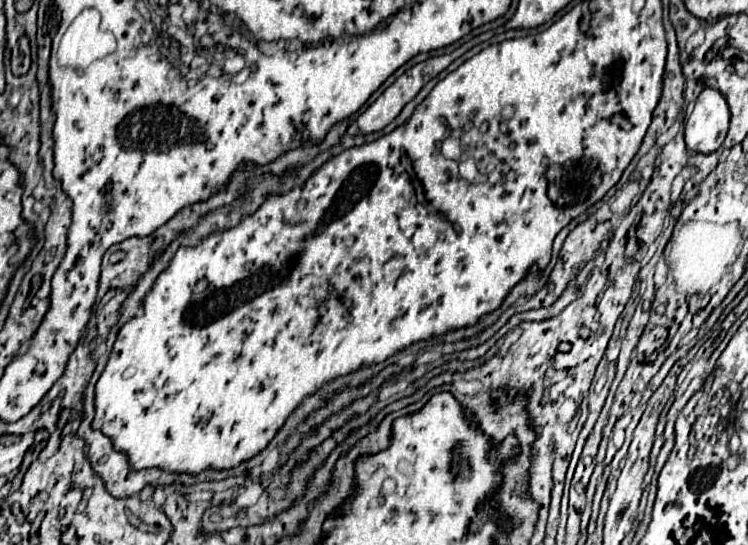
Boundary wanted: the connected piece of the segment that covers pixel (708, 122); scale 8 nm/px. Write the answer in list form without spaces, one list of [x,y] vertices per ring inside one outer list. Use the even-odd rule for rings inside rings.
[[[704,89],[686,121],[686,149],[690,153],[714,153],[730,125],[730,109],[720,91]]]

